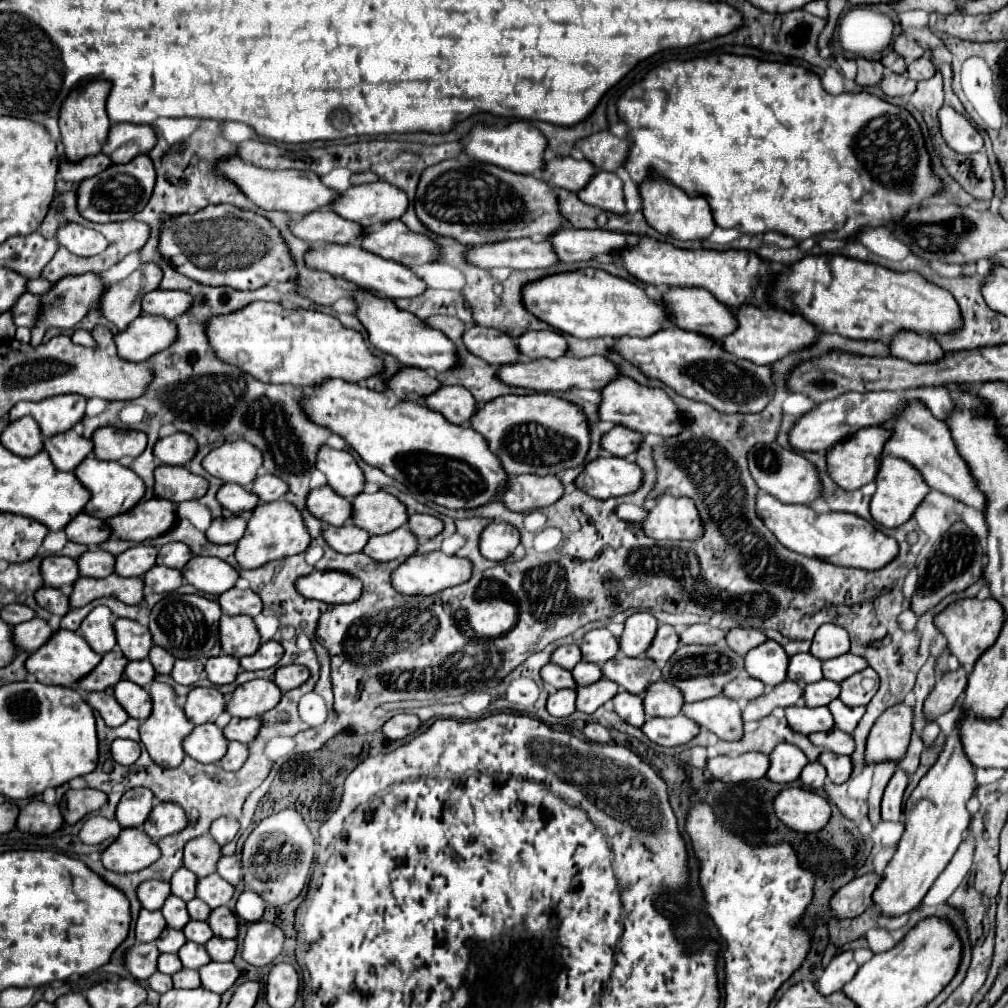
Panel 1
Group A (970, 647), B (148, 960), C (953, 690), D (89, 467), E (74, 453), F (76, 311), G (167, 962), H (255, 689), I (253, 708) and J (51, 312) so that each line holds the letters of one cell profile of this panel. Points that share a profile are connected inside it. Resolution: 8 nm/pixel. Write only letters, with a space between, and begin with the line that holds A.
A
B
C
D
E
F J
G
H I

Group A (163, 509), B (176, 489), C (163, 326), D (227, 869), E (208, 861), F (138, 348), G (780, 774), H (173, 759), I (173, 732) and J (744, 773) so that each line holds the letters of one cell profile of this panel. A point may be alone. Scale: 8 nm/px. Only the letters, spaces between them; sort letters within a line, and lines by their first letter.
A
B
C F
D
E
G
H I
J

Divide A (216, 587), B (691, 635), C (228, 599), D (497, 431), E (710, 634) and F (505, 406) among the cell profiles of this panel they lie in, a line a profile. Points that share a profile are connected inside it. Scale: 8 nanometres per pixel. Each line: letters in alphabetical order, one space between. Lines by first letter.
A
B E
C
D F

